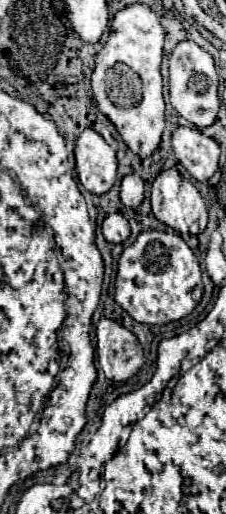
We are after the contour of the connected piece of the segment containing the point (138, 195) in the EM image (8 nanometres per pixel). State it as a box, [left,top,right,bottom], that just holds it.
[120,174,144,208]

